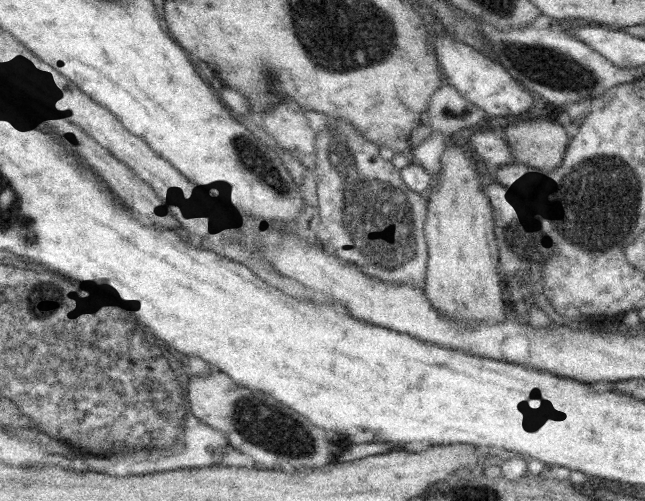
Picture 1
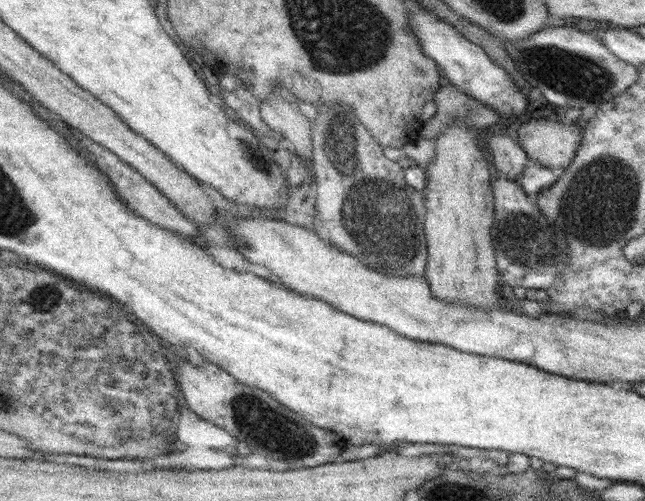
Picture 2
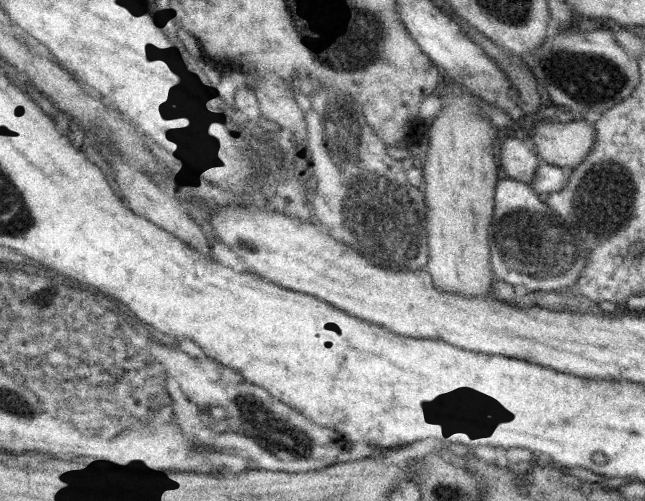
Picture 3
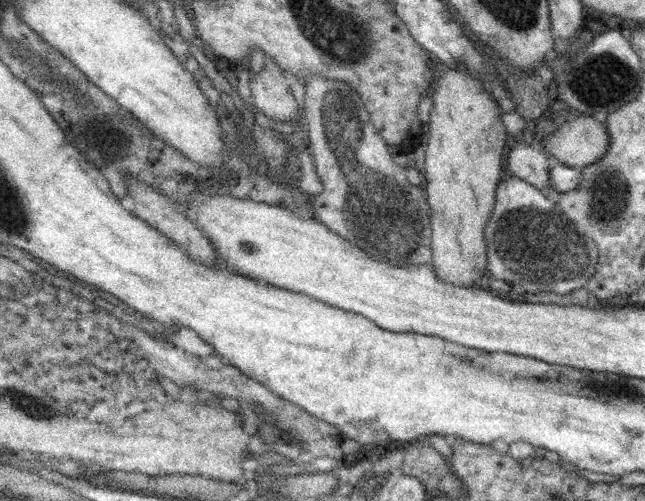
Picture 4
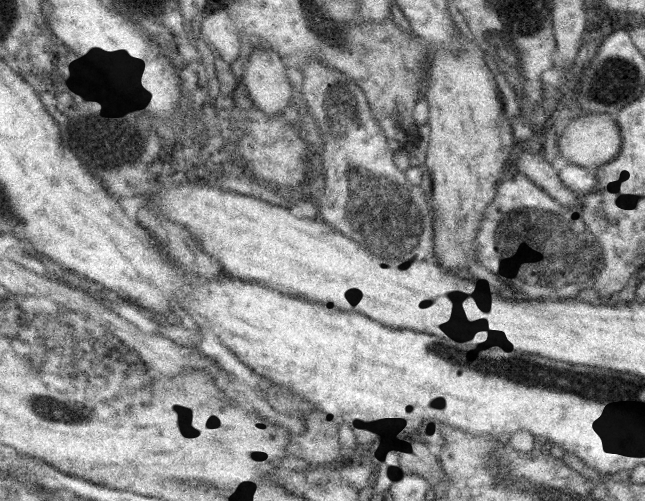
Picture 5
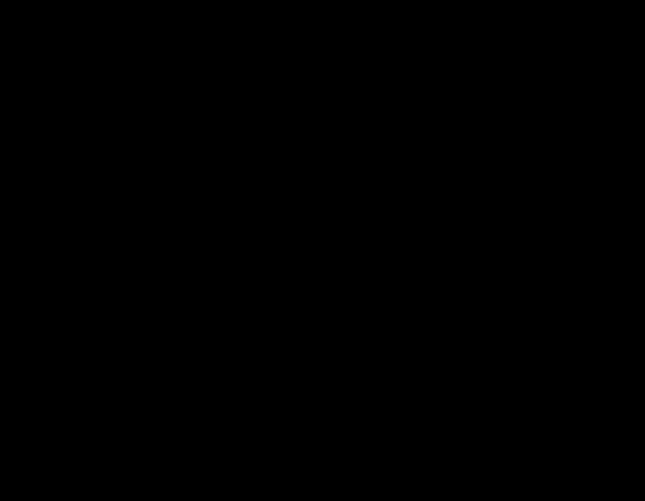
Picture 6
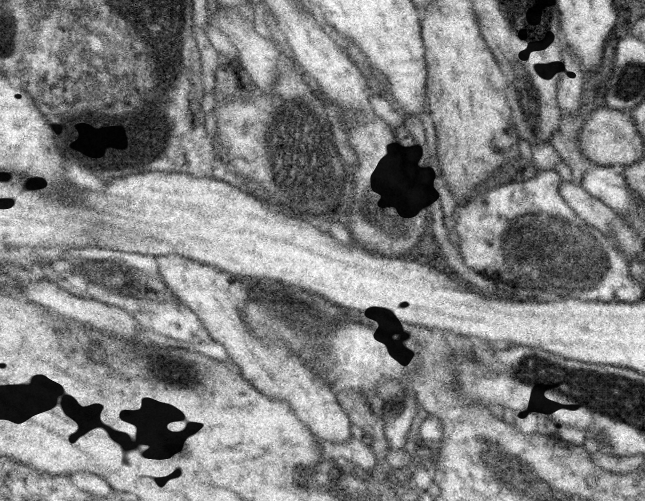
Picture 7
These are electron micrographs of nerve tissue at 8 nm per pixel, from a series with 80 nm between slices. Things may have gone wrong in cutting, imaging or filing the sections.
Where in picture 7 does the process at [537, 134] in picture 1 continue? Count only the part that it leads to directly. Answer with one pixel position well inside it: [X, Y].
[607, 137]

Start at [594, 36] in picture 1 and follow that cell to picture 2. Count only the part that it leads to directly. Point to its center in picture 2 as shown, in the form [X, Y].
[630, 49]

